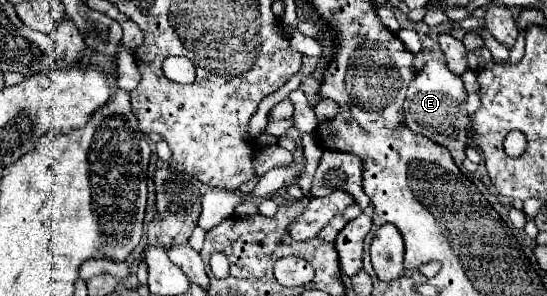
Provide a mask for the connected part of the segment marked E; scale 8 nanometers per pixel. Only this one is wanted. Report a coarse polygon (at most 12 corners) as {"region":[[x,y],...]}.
{"region":[[427,61],[409,83],[405,123],[461,163],[469,141],[461,77]]}

